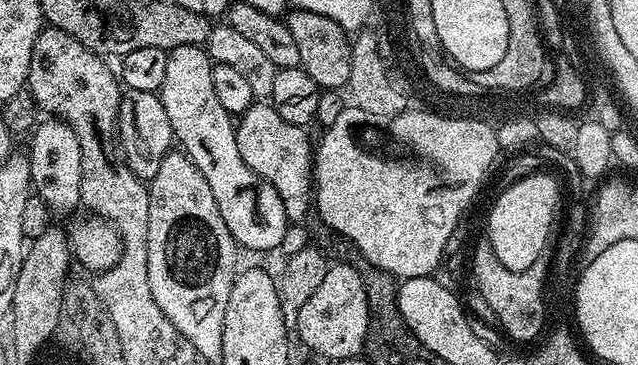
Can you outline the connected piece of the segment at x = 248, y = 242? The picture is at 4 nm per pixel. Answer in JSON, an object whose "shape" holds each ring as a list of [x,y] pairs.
{"shape":[[[179,46],[168,49],[168,53],[167,71],[159,95],[176,143],[207,178],[223,221],[236,243],[253,252],[280,249],[284,232],[291,223],[285,203],[271,182],[262,180],[243,162],[234,117],[223,110],[215,96],[215,82],[211,82],[214,63],[208,51],[201,46]]]}

